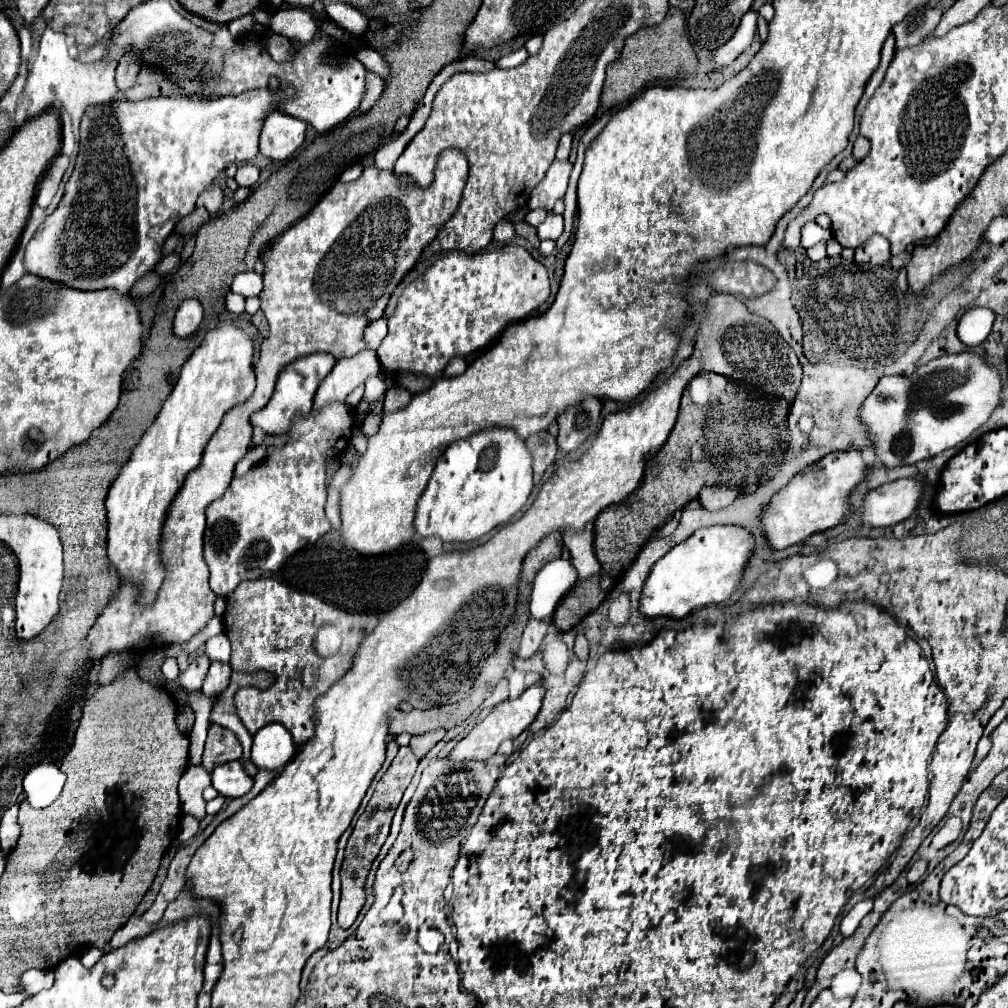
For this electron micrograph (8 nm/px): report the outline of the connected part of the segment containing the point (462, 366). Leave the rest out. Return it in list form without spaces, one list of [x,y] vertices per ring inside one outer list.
[[[454,358],[448,366],[446,366],[446,370],[444,370],[444,378],[452,378],[452,376],[460,376],[460,374],[464,374],[464,370],[466,370],[466,360],[464,358]]]

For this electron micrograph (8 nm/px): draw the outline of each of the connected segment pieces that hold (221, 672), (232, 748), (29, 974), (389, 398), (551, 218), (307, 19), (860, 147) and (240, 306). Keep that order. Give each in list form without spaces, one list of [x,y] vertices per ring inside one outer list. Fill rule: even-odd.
[[[212,662],[210,670],[206,674],[202,692],[206,696],[222,694],[228,688],[228,684],[230,684],[230,674],[232,674],[232,668],[230,668],[228,662]]]
[[[210,724],[202,764],[208,770],[212,770],[216,764],[224,764],[224,762],[232,760],[232,752],[234,752],[234,760],[242,758],[242,746],[240,746],[238,738],[230,730]]]
[[[26,970],[20,978],[20,990],[28,998],[42,992],[44,988],[52,986],[54,982],[54,972],[52,970]]]
[[[402,386],[390,388],[390,390],[386,392],[386,398],[384,398],[384,414],[402,408],[402,404],[408,402],[408,400],[412,400],[412,394],[410,394],[406,388],[402,388]]]
[[[548,214],[546,220],[544,220],[536,230],[538,230],[538,238],[540,238],[540,240],[558,240],[558,236],[560,236],[562,230],[564,230],[562,216]]]
[[[282,8],[272,14],[270,30],[284,38],[306,44],[316,36],[318,26],[316,26],[312,14],[306,12],[304,8]]]
[[[858,136],[854,140],[854,158],[856,160],[862,160],[868,154],[868,150],[870,150],[870,142],[864,136]]]
[[[230,292],[230,294],[226,296],[226,310],[228,310],[228,312],[234,312],[234,314],[244,312],[244,298],[238,296],[238,294],[234,294],[234,292]]]

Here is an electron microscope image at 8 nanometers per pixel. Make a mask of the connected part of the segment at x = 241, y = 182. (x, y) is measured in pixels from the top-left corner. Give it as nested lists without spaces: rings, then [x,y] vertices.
[[[248,162],[248,164],[240,164],[234,180],[236,180],[238,186],[252,188],[252,186],[258,182],[258,174],[260,174],[260,170],[258,170],[254,164],[250,164],[250,162]]]

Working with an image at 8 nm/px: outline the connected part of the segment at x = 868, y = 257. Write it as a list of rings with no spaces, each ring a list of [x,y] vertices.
[[[878,234],[864,242],[864,246],[858,246],[854,252],[854,260],[862,264],[886,264],[890,256],[890,242]]]

